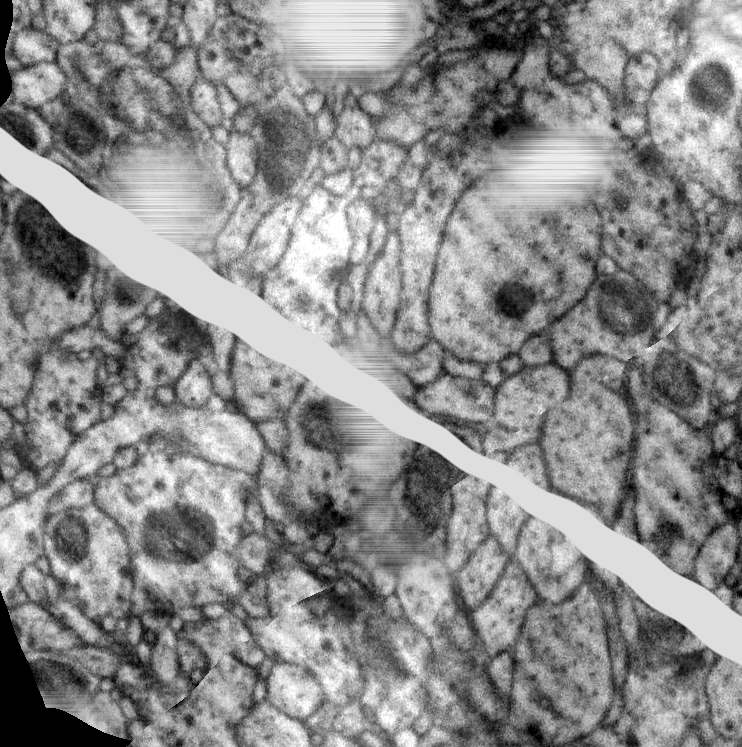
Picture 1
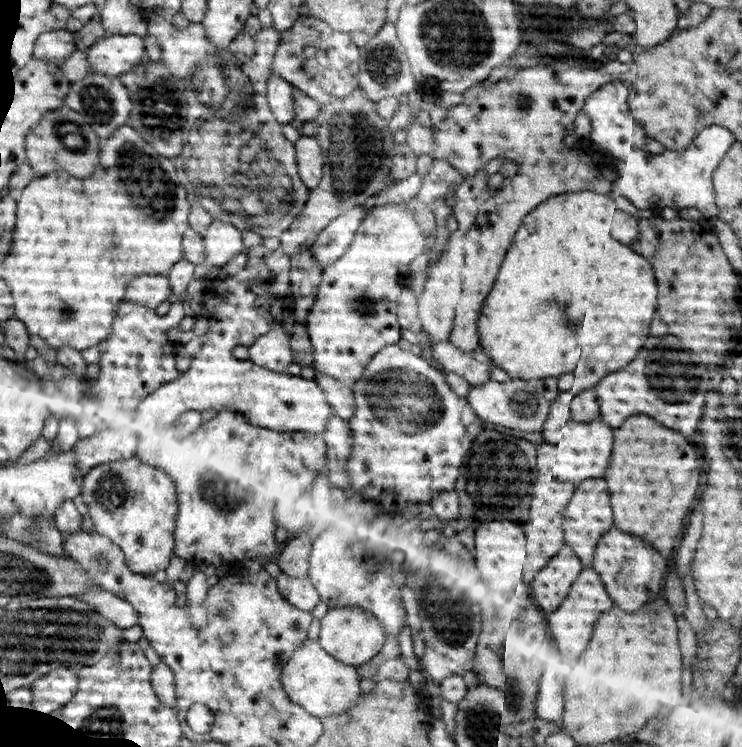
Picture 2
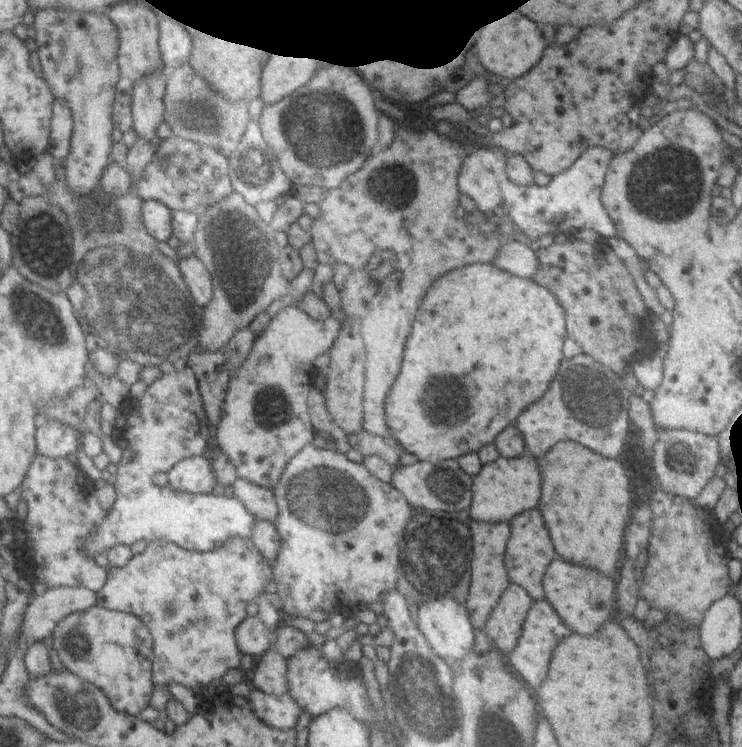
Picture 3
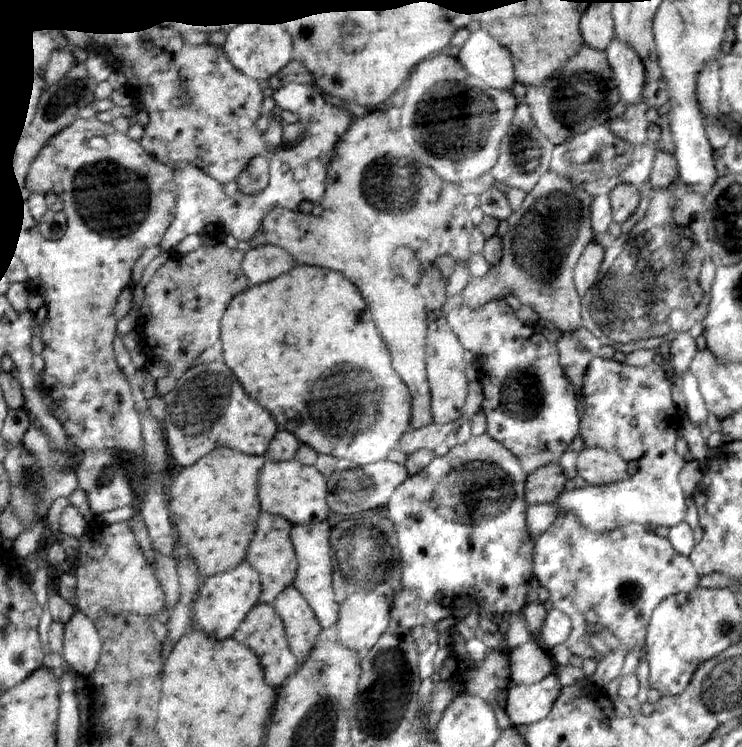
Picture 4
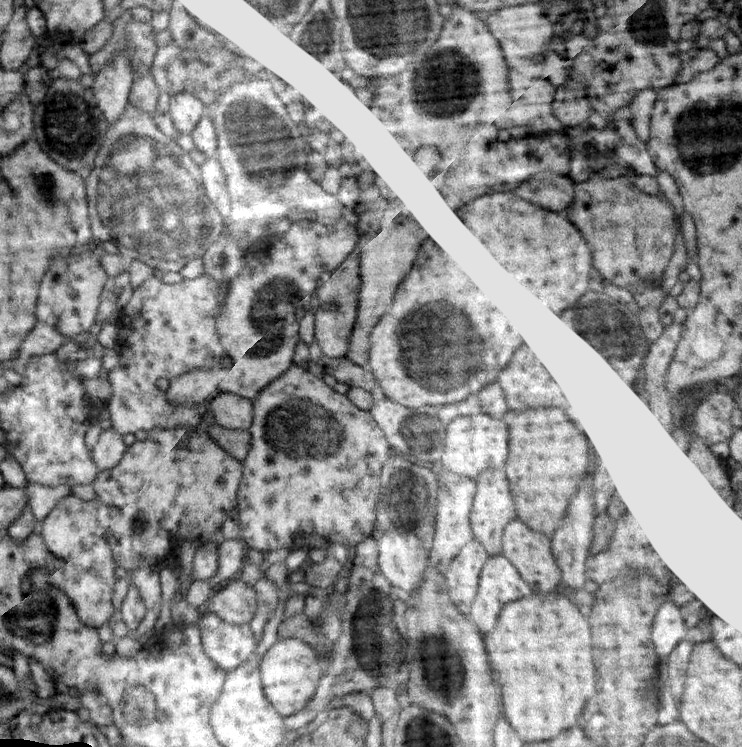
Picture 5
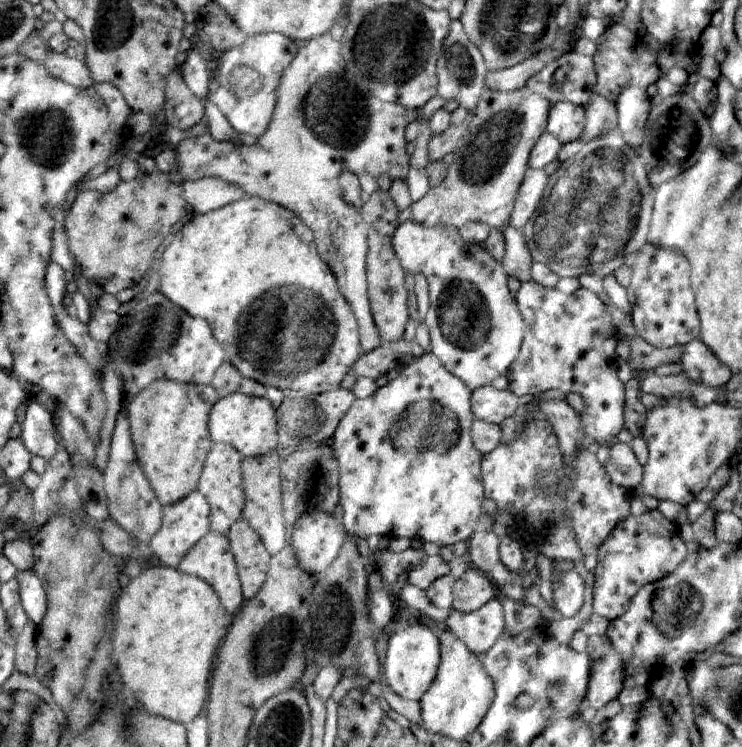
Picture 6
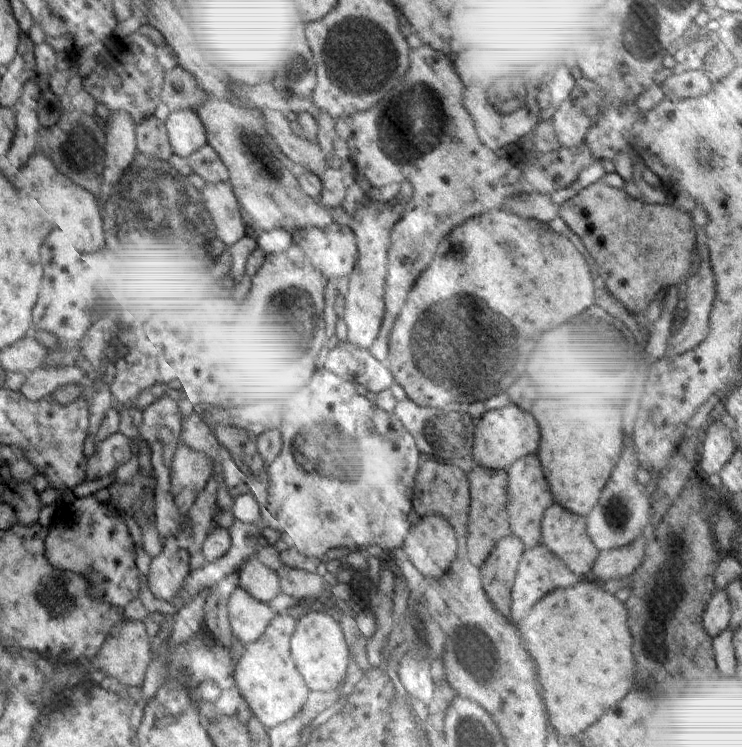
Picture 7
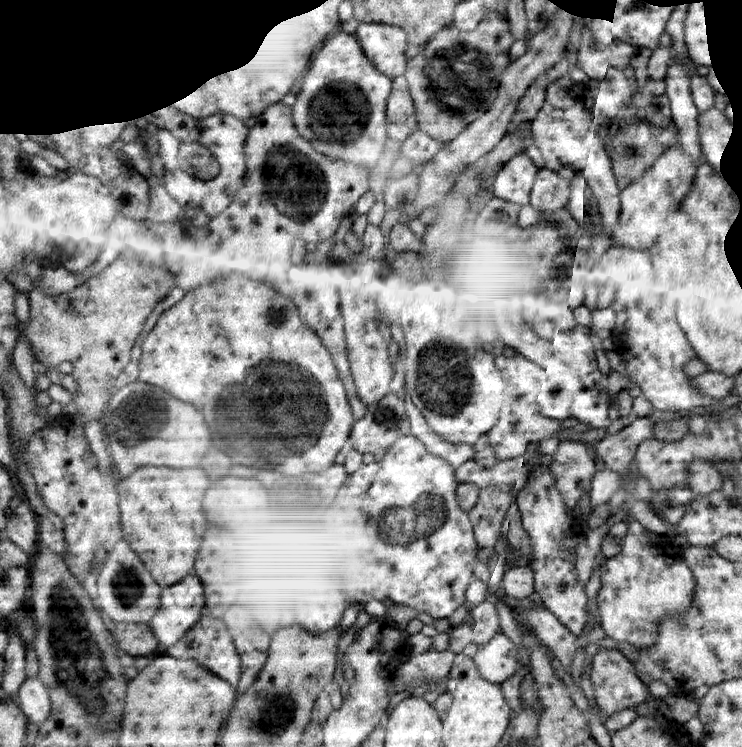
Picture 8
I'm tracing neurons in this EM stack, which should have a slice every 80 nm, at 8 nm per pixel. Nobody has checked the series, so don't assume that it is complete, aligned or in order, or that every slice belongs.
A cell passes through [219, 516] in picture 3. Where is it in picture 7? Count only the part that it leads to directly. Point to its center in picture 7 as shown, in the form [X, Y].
[185, 361]

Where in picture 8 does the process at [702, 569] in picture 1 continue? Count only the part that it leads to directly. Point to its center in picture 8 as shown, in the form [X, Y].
[35, 699]

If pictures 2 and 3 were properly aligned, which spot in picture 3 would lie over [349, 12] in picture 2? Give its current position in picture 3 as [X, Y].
[213, 124]

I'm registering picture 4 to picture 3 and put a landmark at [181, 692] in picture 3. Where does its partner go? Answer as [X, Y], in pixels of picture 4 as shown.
[625, 677]

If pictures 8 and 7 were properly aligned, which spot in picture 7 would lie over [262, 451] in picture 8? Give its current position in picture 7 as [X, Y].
[475, 383]

